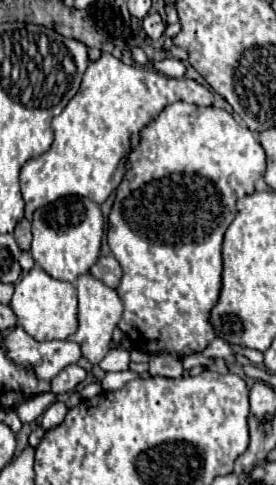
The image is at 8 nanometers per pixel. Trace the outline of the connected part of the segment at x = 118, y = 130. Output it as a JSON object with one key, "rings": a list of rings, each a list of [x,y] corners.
{"rings":[[[103,53],[97,61],[89,63],[83,81],[81,81],[81,89],[77,91],[77,95],[67,103],[67,107],[63,109],[63,113],[59,117],[55,117],[51,121],[51,129],[55,133],[55,139],[49,147],[47,153],[29,159],[23,169],[21,169],[21,195],[25,201],[25,217],[31,219],[35,209],[57,201],[59,197],[67,197],[67,195],[81,195],[81,197],[91,197],[91,201],[95,203],[103,203],[121,183],[121,173],[119,169],[123,169],[123,159],[127,157],[127,153],[131,151],[131,141],[133,137],[137,137],[139,141],[139,131],[153,119],[157,117],[157,113],[175,101],[187,101],[193,105],[213,105],[213,95],[207,87],[199,85],[193,79],[171,79],[167,75],[149,71],[145,67],[133,67],[133,65],[125,65],[123,61],[119,61],[117,57],[113,57],[111,53]]]}

